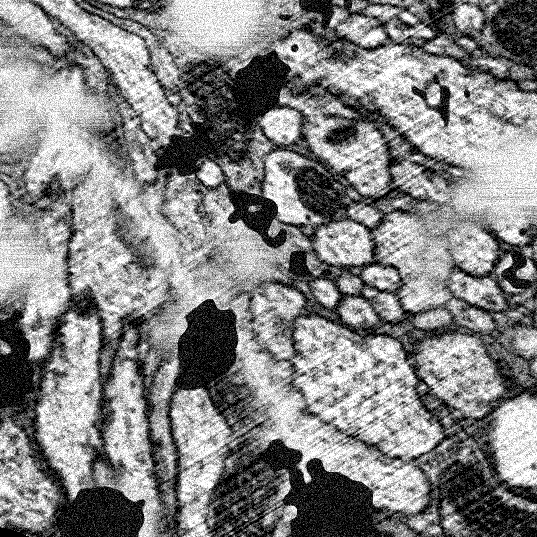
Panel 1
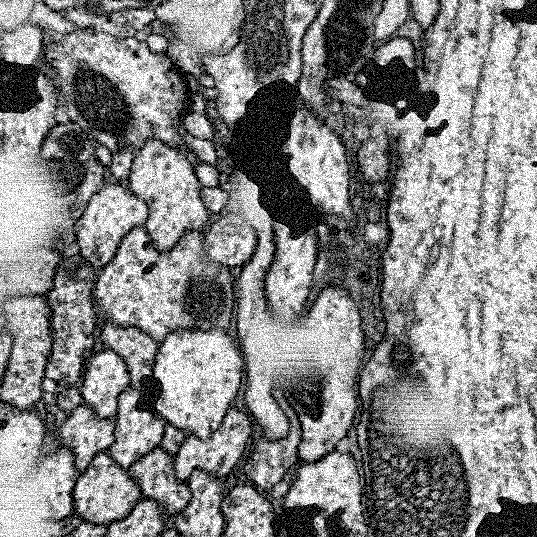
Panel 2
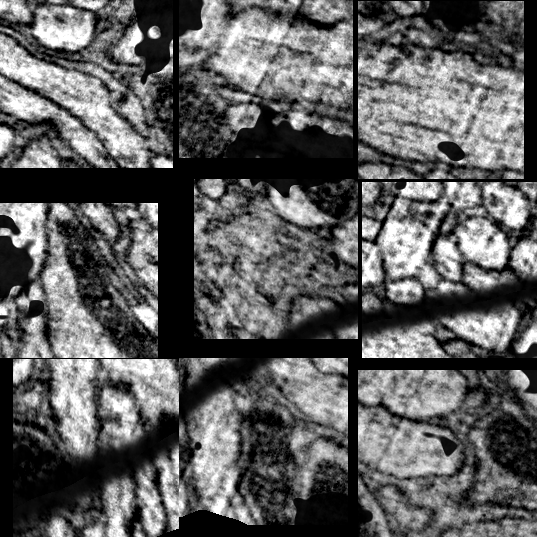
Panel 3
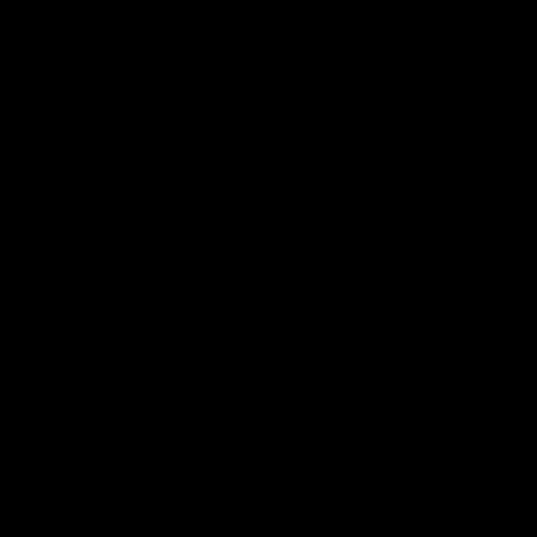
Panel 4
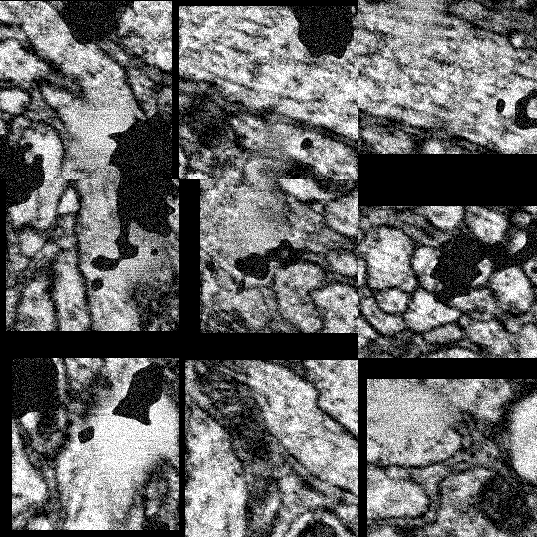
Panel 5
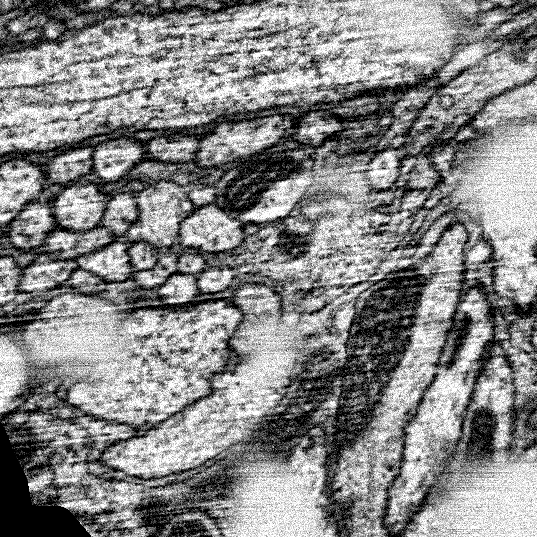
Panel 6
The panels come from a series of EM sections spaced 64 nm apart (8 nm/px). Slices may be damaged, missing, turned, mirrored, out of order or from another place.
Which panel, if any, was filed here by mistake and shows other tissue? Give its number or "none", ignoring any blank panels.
2

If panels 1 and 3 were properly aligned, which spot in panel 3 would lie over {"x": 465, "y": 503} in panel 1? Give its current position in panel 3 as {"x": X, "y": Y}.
{"x": 510, "y": 457}

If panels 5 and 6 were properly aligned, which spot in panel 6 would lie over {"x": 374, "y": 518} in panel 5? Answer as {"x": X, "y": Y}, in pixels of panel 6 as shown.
{"x": 139, "y": 482}

